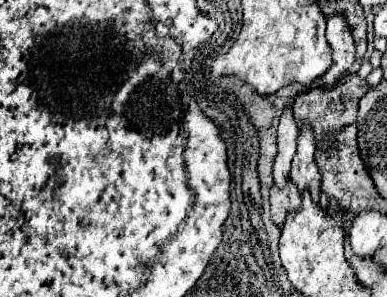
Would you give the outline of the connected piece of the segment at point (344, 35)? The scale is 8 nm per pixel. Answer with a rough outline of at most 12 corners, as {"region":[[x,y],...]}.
{"region":[[343,17],[327,19],[333,65],[321,85],[333,87],[355,63],[355,45]]}

